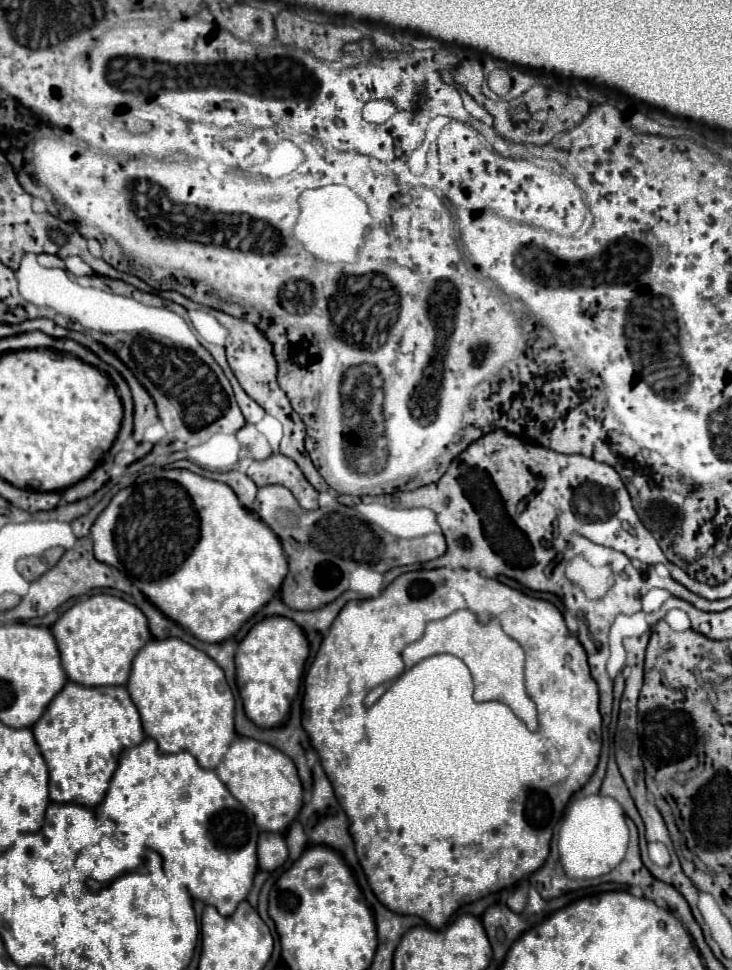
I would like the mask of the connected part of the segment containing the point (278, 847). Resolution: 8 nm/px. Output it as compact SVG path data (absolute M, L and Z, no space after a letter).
M261 832L257 852L259 852L259 868L267 872L273 872L275 868L283 866L289 856L285 838L273 832Z

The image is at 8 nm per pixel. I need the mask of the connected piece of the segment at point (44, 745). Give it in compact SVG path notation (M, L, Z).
M67 682L53 698L33 726L33 734L49 768L51 800L61 804L75 802L89 808L103 800L121 752L145 740L139 710L125 686L87 688L75 682Z

